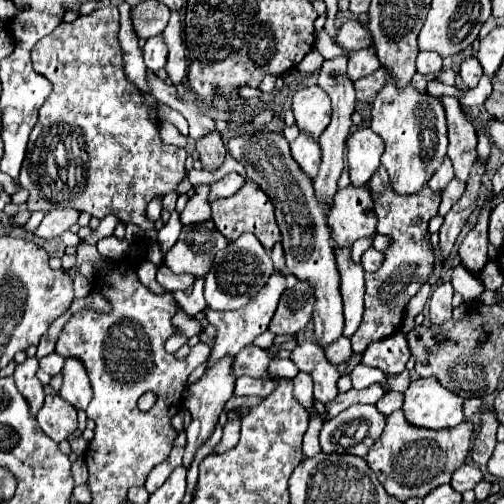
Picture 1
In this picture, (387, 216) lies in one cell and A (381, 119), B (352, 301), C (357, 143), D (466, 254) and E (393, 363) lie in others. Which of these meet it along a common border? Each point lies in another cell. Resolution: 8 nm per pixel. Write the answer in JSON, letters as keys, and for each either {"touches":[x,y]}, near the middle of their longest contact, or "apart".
{"A":{"touches":[394,189]},"B":{"touches":[363,306]},"C":{"touches":[373,173]},"D":"apart","E":{"touches":[380,340]}}

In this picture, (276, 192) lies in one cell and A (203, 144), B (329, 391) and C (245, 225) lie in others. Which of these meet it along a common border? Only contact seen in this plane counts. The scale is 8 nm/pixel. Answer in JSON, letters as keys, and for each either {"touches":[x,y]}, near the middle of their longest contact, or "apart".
{"A":{"touches":[225,146]},"B":{"touches":[318,344]},"C":{"touches":[272,205]}}

